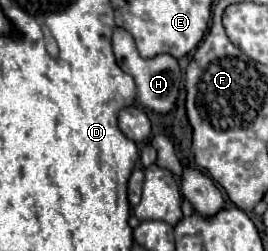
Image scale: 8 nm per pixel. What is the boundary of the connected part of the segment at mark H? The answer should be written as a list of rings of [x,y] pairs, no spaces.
[[[117,27],[113,31],[113,53],[117,57],[119,67],[135,79],[135,83],[137,83],[137,101],[145,109],[151,109],[151,111],[161,113],[161,115],[167,115],[167,113],[175,111],[175,101],[179,97],[183,71],[179,67],[179,61],[173,55],[155,55],[151,59],[143,59],[139,55],[137,47],[135,47],[133,35],[123,27]]]

